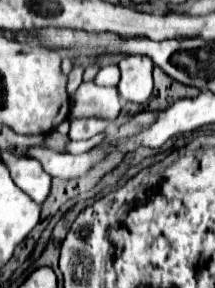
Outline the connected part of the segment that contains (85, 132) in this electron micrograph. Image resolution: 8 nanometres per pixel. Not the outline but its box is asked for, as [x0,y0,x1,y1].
[70,118,108,140]

